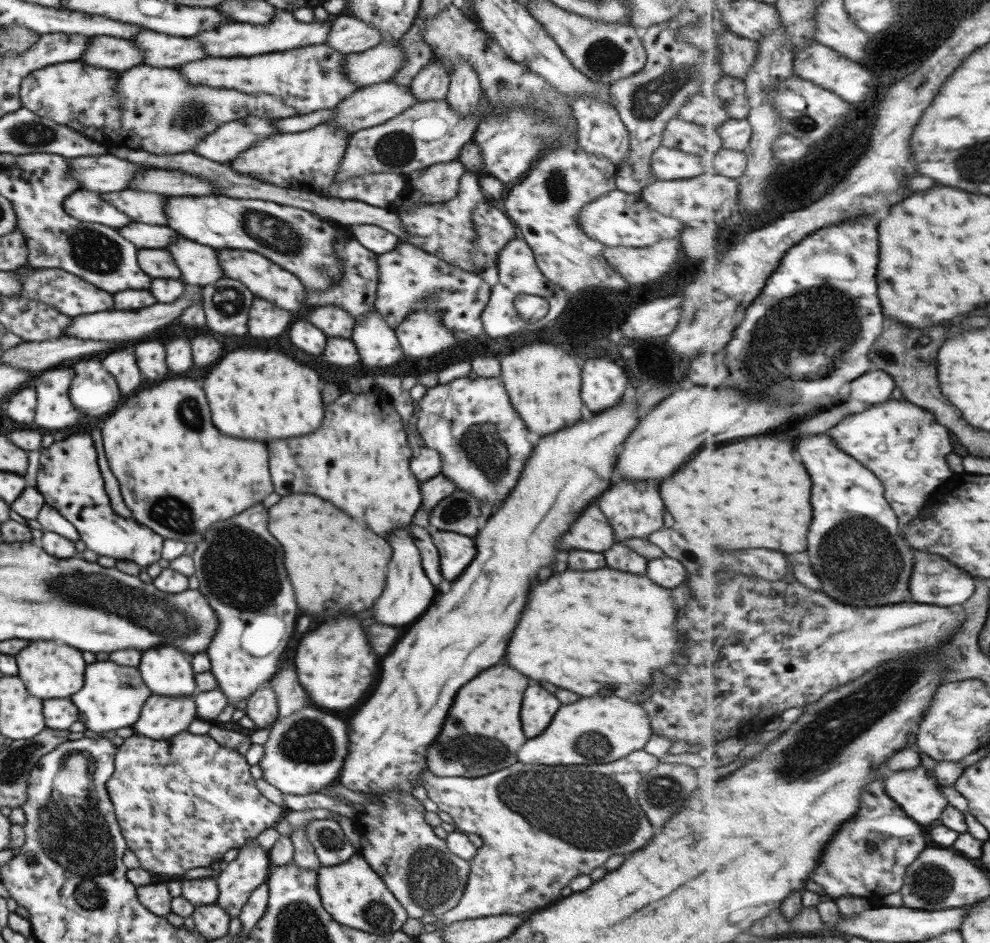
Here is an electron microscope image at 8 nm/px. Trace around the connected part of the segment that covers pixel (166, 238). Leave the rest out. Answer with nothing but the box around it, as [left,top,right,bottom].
[117,222,175,248]

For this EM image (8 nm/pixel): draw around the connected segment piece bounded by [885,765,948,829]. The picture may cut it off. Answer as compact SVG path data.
M921 765L913 770L895 772L885 782L889 796L893 796L913 820L928 829L939 823L948 808L947 798L939 788L936 778Z

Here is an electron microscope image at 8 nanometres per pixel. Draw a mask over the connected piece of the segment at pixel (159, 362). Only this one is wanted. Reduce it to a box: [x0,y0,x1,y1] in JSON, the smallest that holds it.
[135,342,167,380]

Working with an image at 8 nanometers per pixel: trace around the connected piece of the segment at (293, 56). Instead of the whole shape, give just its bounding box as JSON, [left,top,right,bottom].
[176,43,357,115]

